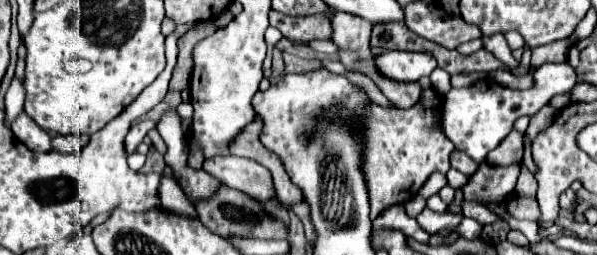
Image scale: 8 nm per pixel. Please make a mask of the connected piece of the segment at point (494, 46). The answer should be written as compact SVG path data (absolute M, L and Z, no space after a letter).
M495 35L495 37L483 37L483 47L487 51L491 51L495 57L499 57L499 61L503 65L507 65L511 71L515 71L521 63L511 55L509 51L509 45L505 43L505 37L503 35Z

